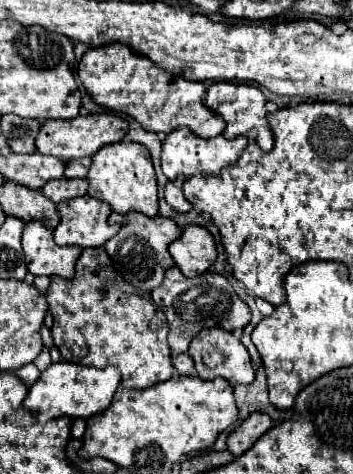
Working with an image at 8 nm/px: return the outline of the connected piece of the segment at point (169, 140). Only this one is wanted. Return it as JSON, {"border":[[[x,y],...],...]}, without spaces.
{"border":[[[179,128],[175,132],[169,132],[165,142],[163,142],[163,152],[161,152],[161,170],[169,180],[175,180],[179,174],[183,176],[193,176],[197,172],[205,174],[219,174],[221,168],[231,166],[237,162],[241,152],[247,146],[247,136],[237,136],[233,140],[227,140],[225,136],[217,136],[211,140],[203,140],[195,136],[189,128]]]}

